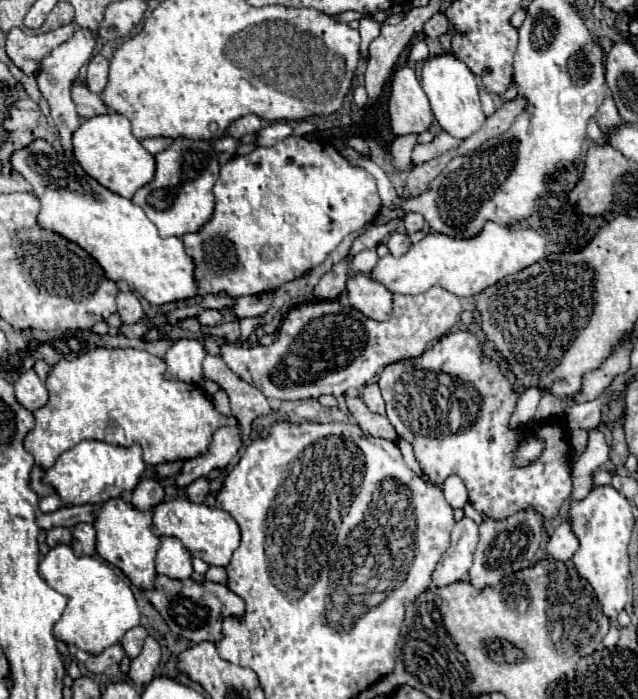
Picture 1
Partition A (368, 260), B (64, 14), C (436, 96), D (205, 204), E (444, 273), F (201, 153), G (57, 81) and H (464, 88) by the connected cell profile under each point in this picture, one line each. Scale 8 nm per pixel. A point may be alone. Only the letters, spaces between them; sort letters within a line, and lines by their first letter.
A
B
C H
D F
E
G

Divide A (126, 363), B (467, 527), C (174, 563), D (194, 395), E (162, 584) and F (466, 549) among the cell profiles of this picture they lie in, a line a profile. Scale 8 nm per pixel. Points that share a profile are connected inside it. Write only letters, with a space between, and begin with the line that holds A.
A D
B F
C
E

